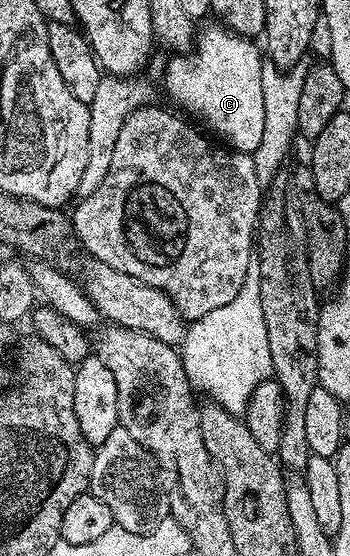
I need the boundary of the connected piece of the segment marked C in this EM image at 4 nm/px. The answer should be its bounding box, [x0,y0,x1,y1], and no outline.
[165,24,263,154]

